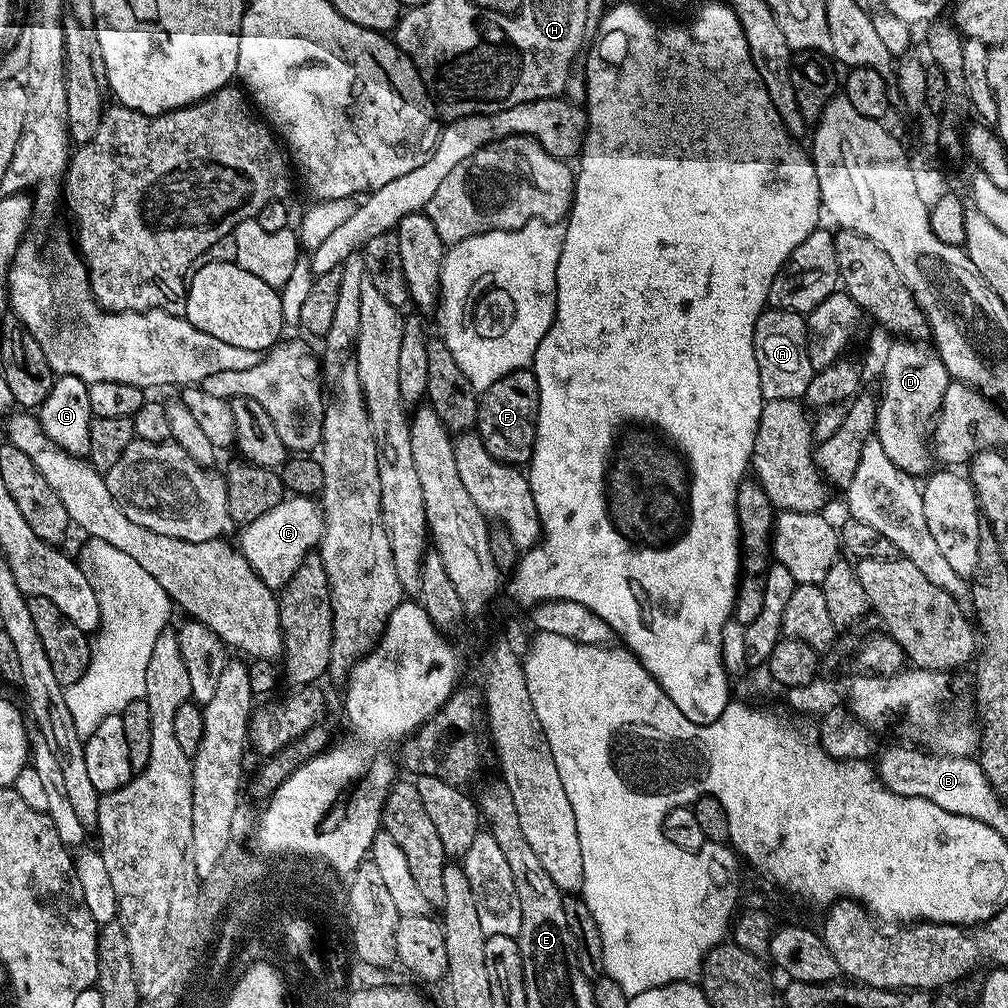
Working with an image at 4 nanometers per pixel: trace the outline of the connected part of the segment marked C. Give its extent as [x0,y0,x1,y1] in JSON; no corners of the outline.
[238,494,324,590]

